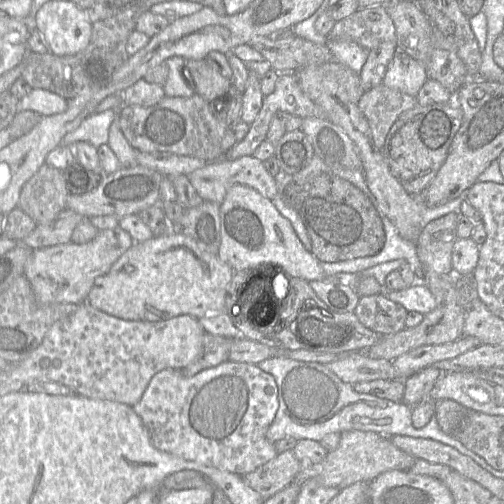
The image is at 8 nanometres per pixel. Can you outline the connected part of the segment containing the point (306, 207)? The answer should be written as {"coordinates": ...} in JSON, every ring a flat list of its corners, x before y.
{"coordinates":[[332,172,290,182,284,188,283,199,299,214,311,241,311,253,319,262,334,263,375,256,383,249,384,227,371,200,359,188]]}

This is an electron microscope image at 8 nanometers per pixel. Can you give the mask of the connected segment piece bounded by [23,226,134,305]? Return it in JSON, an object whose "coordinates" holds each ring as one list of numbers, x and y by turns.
{"coordinates":[[117,226,98,231,95,238,85,244,69,242,32,250,23,276,29,281,37,301,41,304,87,303,87,296,95,279,107,274,133,244,130,234]]}

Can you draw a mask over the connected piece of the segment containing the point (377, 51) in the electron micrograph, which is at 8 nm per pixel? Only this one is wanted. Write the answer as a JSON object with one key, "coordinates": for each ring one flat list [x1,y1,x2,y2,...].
{"coordinates":[[387,41,368,51,366,62,360,71,364,91,383,83,388,65,395,54,396,45,396,41]]}

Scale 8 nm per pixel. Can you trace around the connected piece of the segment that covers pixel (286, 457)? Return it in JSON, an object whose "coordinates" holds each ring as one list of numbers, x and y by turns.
{"coordinates":[[293,451,278,454,255,471,242,475,245,482,263,500,291,485,300,470,300,461]]}

